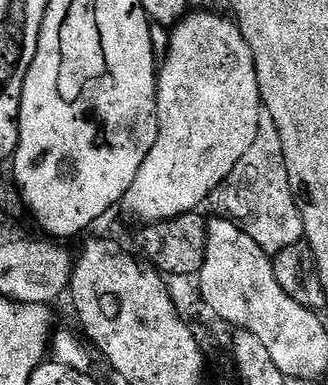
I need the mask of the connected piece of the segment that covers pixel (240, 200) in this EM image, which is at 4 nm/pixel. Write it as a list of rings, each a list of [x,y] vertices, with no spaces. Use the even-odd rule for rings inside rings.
[[[261,109],[258,116],[258,136],[254,144],[246,151],[246,156],[234,164],[234,172],[214,188],[210,199],[211,213],[230,220],[254,244],[261,246],[269,256],[275,256],[280,250],[298,245],[304,238],[304,225],[300,210],[296,207],[296,198],[290,188],[290,176],[286,172],[286,160],[282,156],[282,138],[274,124],[274,116]]]

